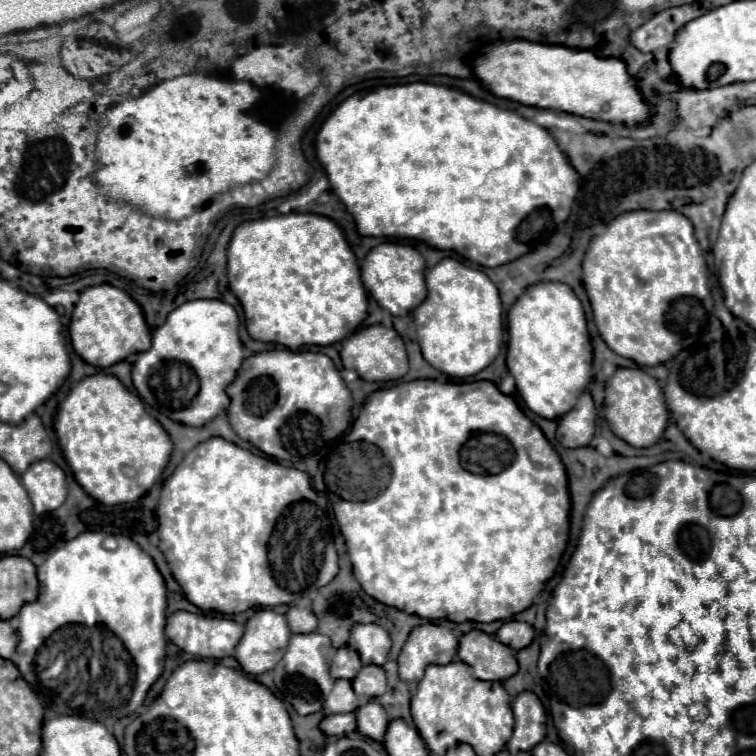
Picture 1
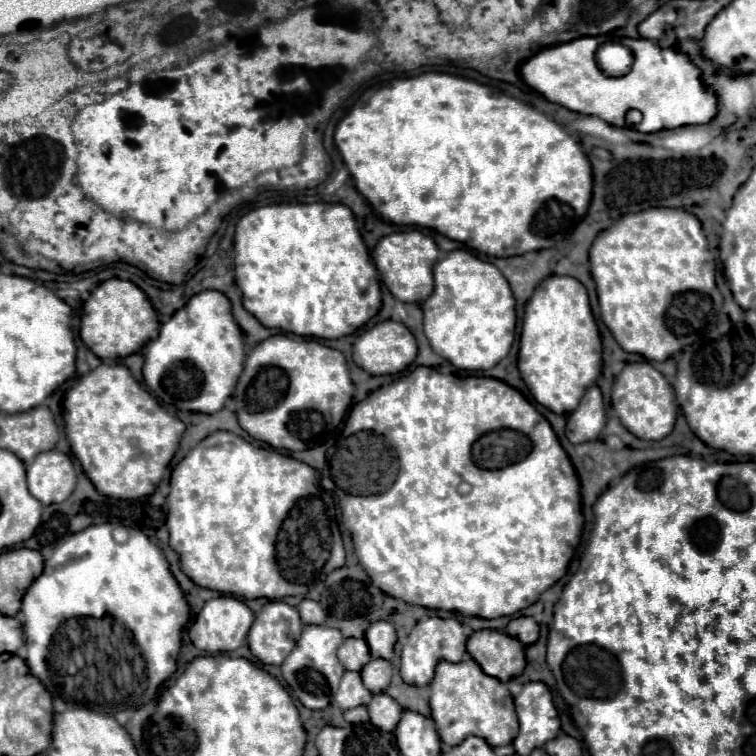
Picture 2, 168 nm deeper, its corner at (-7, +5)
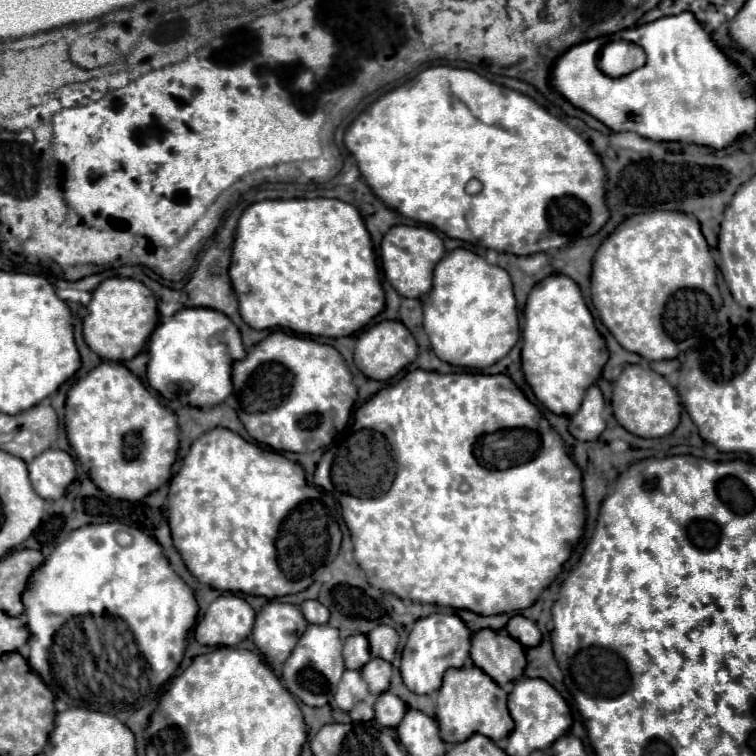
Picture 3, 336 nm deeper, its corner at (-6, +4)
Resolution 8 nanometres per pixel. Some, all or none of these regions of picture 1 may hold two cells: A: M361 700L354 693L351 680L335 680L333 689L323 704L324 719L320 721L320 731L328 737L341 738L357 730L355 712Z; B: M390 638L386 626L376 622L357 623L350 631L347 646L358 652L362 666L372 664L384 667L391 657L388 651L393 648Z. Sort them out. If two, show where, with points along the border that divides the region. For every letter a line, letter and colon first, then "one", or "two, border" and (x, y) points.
A: two, border (354, 712), (339, 712), (325, 714)
B: one

